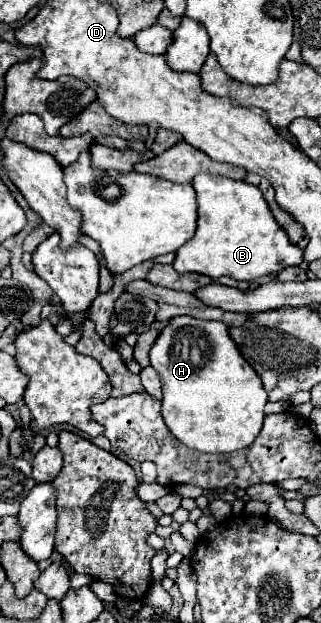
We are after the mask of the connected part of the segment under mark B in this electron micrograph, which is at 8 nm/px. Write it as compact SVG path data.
M199 173L193 179L199 207L199 227L187 245L183 245L173 261L179 273L203 273L209 277L229 275L237 281L253 281L263 275L275 275L283 267L299 265L303 249L289 241L289 235L275 221L261 189L257 185L235 181L219 175Z

